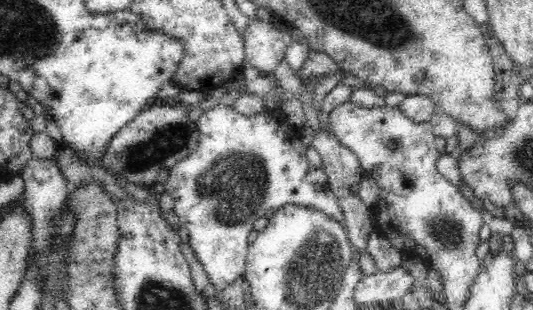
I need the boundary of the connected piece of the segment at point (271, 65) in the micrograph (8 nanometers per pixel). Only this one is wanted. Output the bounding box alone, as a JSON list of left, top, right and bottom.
[244,20,286,78]

